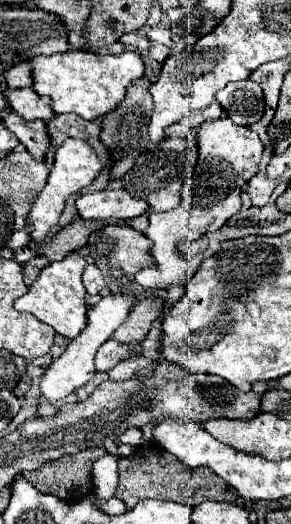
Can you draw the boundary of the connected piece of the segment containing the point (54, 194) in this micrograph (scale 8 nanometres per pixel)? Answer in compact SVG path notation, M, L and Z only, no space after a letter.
M67 138L63 142L63 146L55 154L55 162L51 166L49 178L47 178L43 190L39 192L37 200L33 202L29 214L27 214L27 224L31 226L31 232L29 232L29 240L31 242L41 244L47 238L49 230L55 228L57 222L59 222L59 216L61 216L61 212L65 208L65 200L71 194L81 192L85 186L89 186L95 180L95 176L99 174L99 170L101 170L101 162L93 154L93 150L91 150L91 146L87 142L77 140L77 138Z

